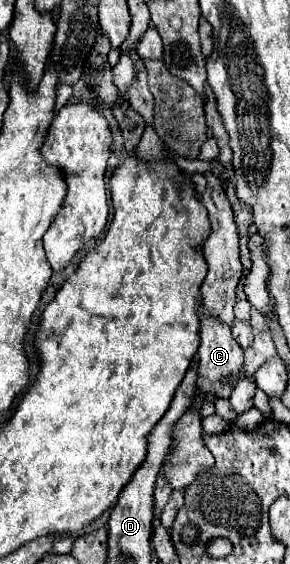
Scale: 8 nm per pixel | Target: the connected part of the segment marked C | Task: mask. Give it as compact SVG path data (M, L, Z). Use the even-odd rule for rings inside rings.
M203 302L199 304L197 314L199 314L199 324L201 324L201 328L199 328L201 344L197 350L197 354L199 354L197 388L205 390L205 392L215 392L219 398L229 398L233 384L237 384L237 380L241 378L239 370L243 366L243 350L231 336L231 328L227 324L223 324L217 316L209 314L209 310L203 306Z

